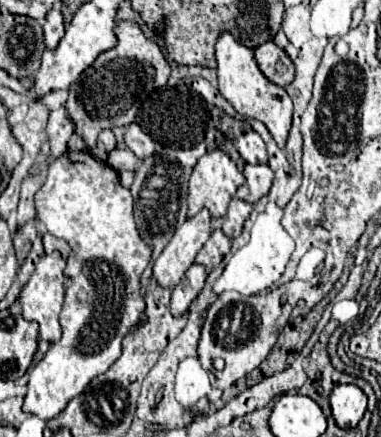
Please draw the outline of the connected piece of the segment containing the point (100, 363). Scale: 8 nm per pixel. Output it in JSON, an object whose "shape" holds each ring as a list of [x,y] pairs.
{"shape":[[[66,151],[62,157],[48,165],[46,183],[36,193],[36,211],[38,221],[44,223],[46,231],[60,239],[66,239],[72,247],[68,265],[64,269],[64,275],[70,279],[70,283],[66,287],[66,297],[60,313],[62,339],[52,343],[46,357],[32,369],[22,411],[32,413],[44,421],[54,419],[58,413],[62,413],[62,409],[66,409],[68,401],[82,393],[94,377],[104,373],[120,357],[124,335],[132,327],[142,323],[144,299],[138,291],[138,283],[142,271],[150,261],[152,249],[140,239],[132,209],[134,199],[130,195],[130,189],[124,189],[120,185],[118,173],[110,165],[96,161],[90,153]]]}

